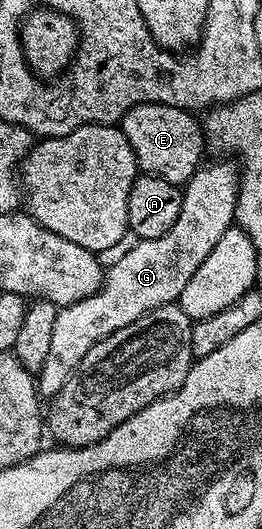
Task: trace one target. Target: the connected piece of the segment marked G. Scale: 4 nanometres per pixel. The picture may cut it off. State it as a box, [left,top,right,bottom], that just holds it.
[38,161,240,396]

